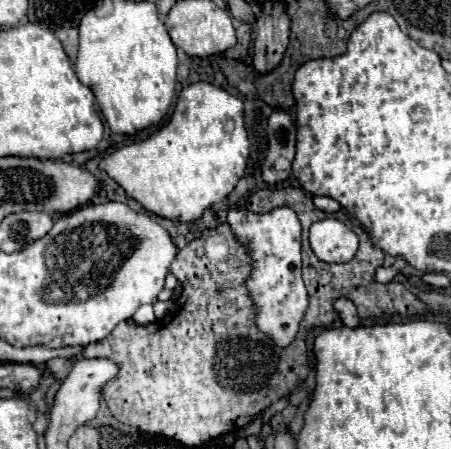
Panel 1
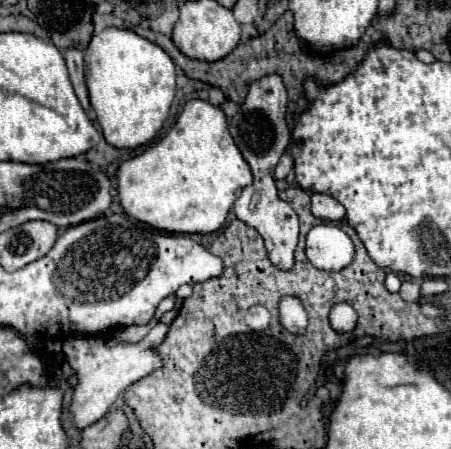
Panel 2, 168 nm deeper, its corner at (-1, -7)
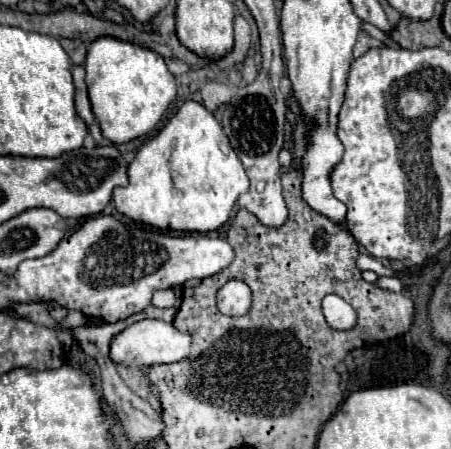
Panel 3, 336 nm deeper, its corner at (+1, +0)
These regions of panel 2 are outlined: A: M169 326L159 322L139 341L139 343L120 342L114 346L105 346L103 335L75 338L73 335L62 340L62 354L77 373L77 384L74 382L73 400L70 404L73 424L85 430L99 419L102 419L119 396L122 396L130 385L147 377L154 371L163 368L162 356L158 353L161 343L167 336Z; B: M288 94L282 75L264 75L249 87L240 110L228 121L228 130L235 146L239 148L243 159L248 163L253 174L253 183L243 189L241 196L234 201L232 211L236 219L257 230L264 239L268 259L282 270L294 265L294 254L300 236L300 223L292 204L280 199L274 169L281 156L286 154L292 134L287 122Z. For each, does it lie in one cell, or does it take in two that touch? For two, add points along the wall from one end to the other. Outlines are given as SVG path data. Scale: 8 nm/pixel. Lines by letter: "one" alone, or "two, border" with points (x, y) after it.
A: one
B: one

